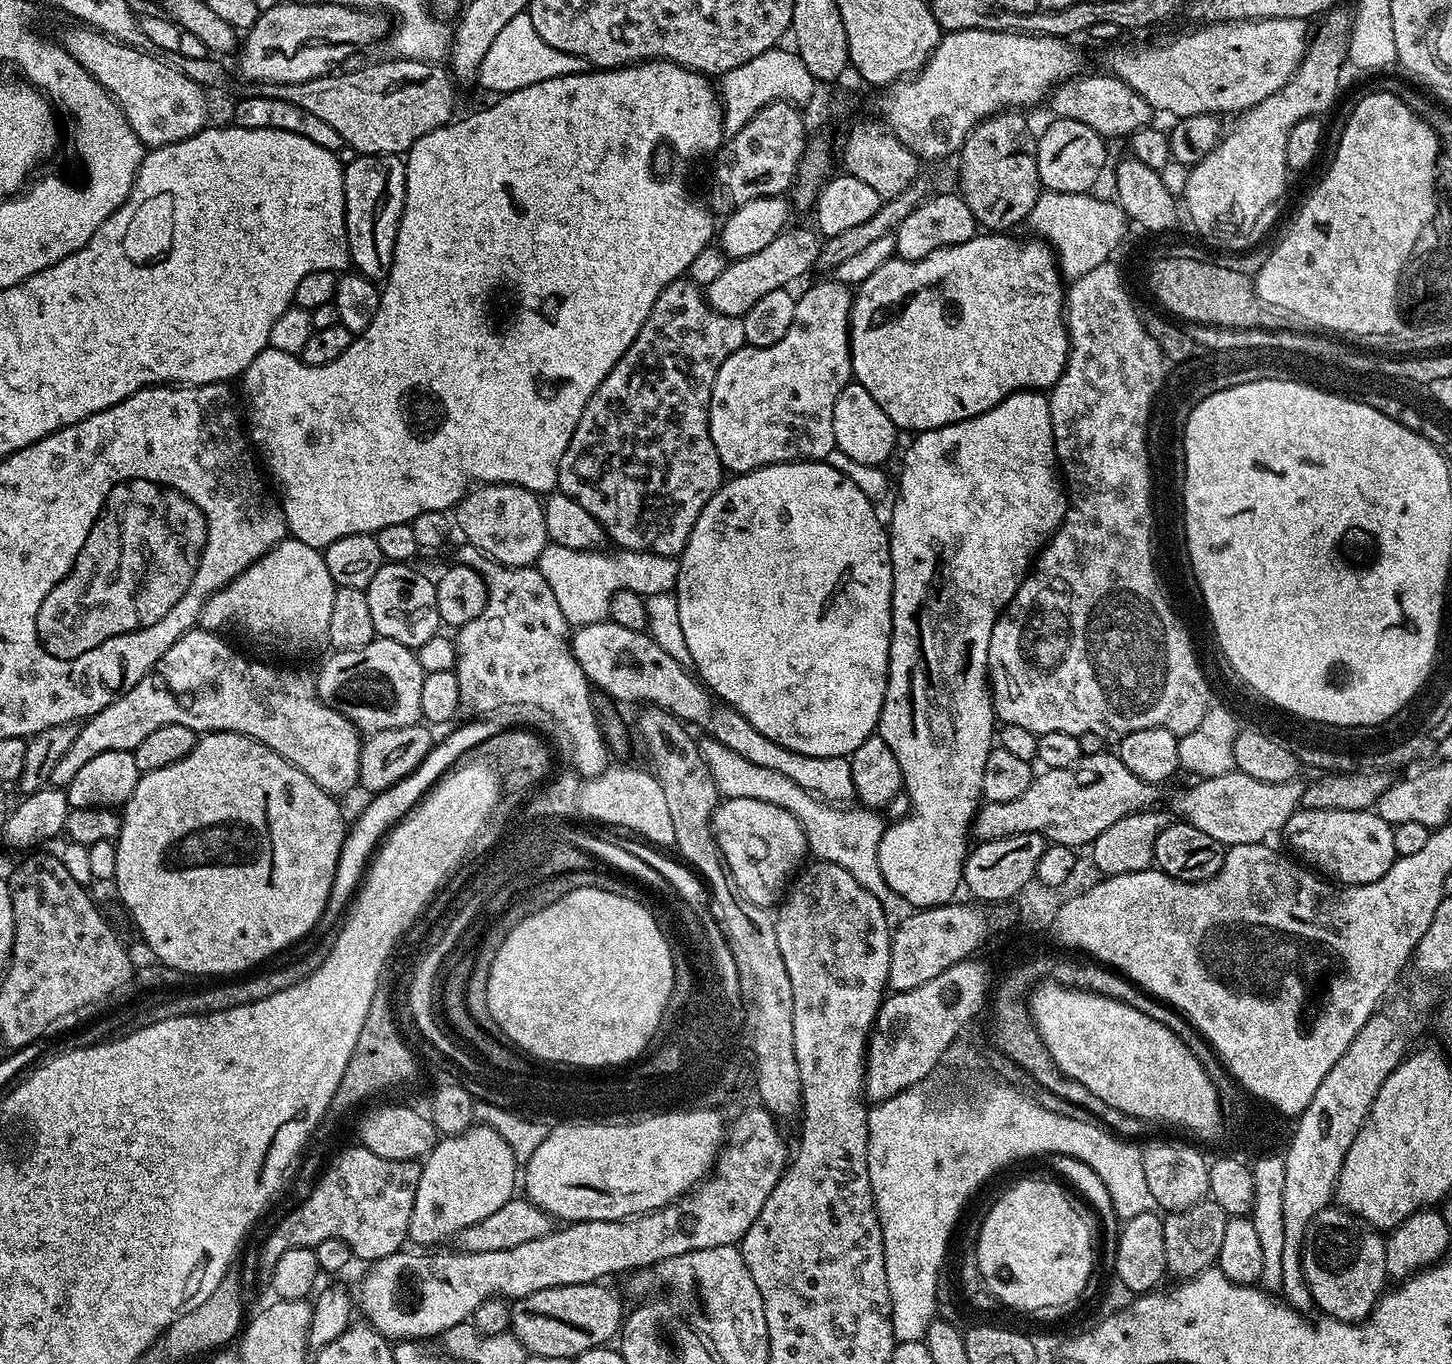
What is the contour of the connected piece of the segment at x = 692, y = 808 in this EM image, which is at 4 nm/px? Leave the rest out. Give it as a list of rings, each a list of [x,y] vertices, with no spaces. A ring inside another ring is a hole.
[[[644,706],[639,709],[640,717],[636,720],[636,728],[648,747],[648,756],[652,759],[651,771],[661,783],[663,796],[670,809],[671,825],[674,826],[674,848],[681,852],[683,863],[691,866],[702,877],[710,893],[710,909],[725,938],[730,954],[740,975],[740,992],[743,996],[746,1028],[752,1031],[751,1055],[760,1060],[760,1071],[755,1083],[754,1092],[760,1095],[759,1103],[776,1117],[777,1121],[795,1121],[802,1112],[800,1099],[800,1075],[798,1074],[798,1058],[794,1058],[794,990],[790,986],[790,974],[786,974],[786,962],[782,962],[782,950],[778,950],[776,926],[769,909],[751,904],[738,890],[734,878],[729,874],[722,850],[712,835],[712,816],[717,804],[721,803],[720,791],[716,789],[714,778],[706,766],[704,756],[700,753],[700,744],[691,736],[683,720],[671,716],[666,710]]]

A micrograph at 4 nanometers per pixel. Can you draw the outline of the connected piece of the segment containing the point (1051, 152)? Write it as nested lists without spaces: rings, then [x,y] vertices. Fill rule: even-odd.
[[[1059,118],[1053,119],[1051,122],[1053,124],[1044,133],[1039,133],[1036,142],[1036,157],[1038,158],[1038,174],[1041,185],[1050,192],[1091,193],[1095,189],[1092,187],[1099,182],[1100,175],[1104,172],[1104,163],[1108,160],[1108,152],[1104,149],[1105,137],[1090,130],[1090,126],[1082,126],[1082,122]]]

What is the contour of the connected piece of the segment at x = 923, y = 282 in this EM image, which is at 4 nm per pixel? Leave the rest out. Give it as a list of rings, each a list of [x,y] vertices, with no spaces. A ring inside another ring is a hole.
[[[977,234],[970,242],[934,250],[926,258],[887,260],[870,278],[866,278],[855,289],[852,297],[852,316],[848,319],[848,341],[852,355],[852,375],[855,383],[860,384],[886,410],[886,418],[894,422],[897,429],[904,428],[911,434],[941,428],[966,418],[974,418],[986,410],[996,408],[998,402],[1010,394],[1025,390],[1051,390],[1068,364],[1068,326],[1066,323],[1066,284],[1060,275],[1060,267],[1055,253],[1039,239],[1015,240],[1012,234]]]

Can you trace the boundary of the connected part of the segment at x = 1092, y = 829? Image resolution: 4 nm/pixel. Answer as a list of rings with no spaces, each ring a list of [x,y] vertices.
[[[1105,750],[1098,754],[1089,756],[1081,755],[1075,765],[1070,768],[1050,768],[1040,773],[1033,779],[1032,784],[1022,794],[1022,798],[1014,798],[1014,802],[994,802],[985,803],[977,811],[974,821],[974,836],[977,841],[1001,840],[1010,838],[1014,834],[1026,834],[1027,832],[1037,832],[1044,836],[1045,841],[1061,844],[1073,850],[1080,850],[1080,847],[1091,845],[1092,841],[1106,830],[1106,826],[1111,826],[1118,822],[1118,818],[1128,816],[1131,812],[1143,812],[1151,809],[1152,804],[1160,796],[1161,785],[1151,784],[1138,774],[1130,774],[1126,766],[1122,766],[1119,755],[1115,751]]]

